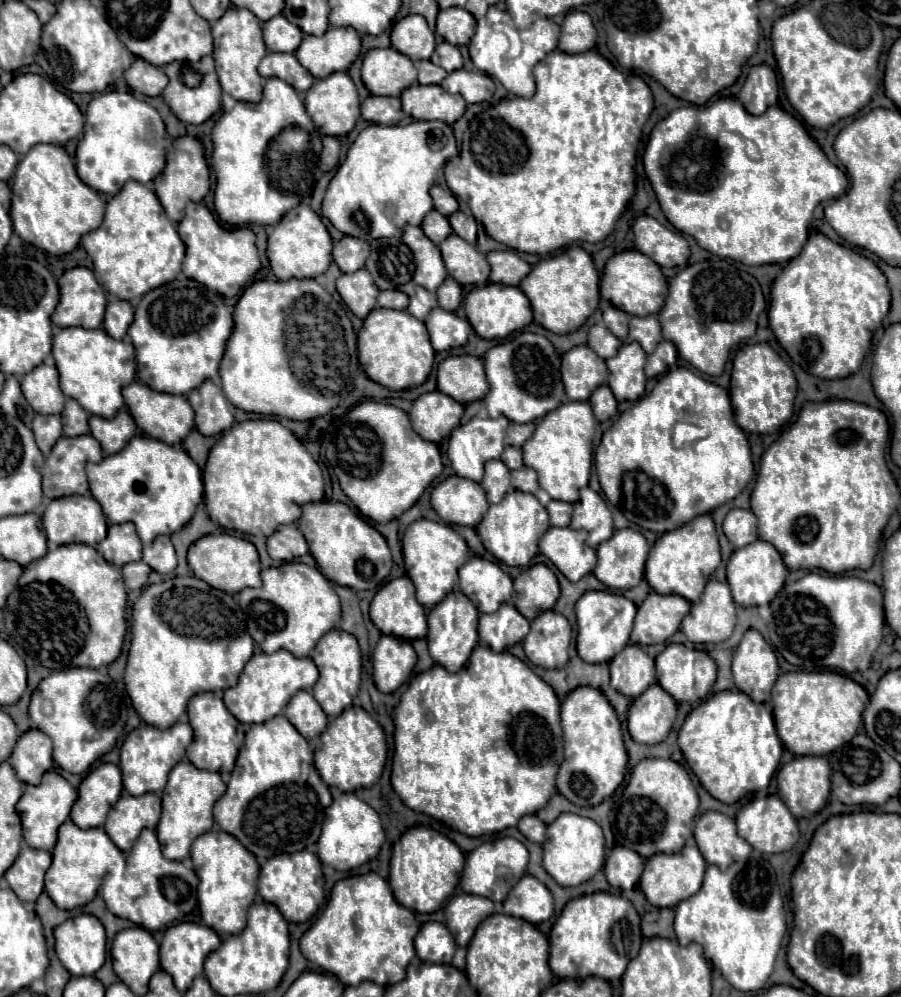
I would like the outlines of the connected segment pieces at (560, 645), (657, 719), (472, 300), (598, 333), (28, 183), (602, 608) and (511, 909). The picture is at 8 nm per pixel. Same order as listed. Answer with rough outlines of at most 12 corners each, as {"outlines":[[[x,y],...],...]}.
{"outlines":[[[554,612],[530,622],[524,652],[534,666],[564,668],[570,622]],[[658,684],[628,710],[640,744],[664,742],[676,702]],[[486,284],[464,299],[466,319],[486,340],[532,322],[516,286]],[[604,324],[588,330],[588,346],[604,360],[622,342]],[[58,144],[12,178],[10,218],[62,256],[104,220],[104,202]],[[586,592],[576,602],[578,654],[604,664],[630,638],[636,604]],[[524,876],[502,904],[504,914],[540,924],[554,914],[550,890]]]}

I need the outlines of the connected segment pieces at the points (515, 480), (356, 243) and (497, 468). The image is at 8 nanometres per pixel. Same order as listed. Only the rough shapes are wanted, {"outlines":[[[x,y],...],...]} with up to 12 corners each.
{"outlines":[[[532,468],[512,472],[512,486],[520,492],[538,492]],[[344,236],[332,258],[342,272],[364,268],[370,254],[366,240]],[[502,460],[486,464],[484,488],[490,504],[510,490],[510,470]]]}

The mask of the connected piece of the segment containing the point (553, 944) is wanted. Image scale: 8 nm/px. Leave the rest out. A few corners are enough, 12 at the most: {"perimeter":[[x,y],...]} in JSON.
{"perimeter":[[570,900],[550,932],[562,980],[618,980],[642,944],[634,906]]}

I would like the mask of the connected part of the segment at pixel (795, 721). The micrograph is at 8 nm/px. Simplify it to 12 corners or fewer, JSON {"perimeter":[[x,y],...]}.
{"perimeter":[[786,672],[776,732],[826,756],[862,726],[866,690],[838,672]]}

